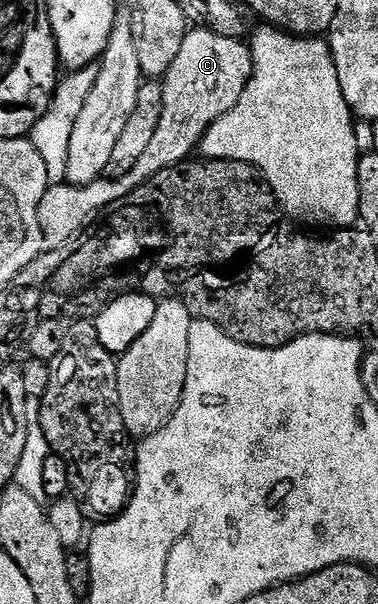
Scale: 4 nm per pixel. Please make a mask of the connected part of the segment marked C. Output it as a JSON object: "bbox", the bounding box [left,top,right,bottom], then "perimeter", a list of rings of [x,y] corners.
{"bbox":[38,27,252,249],"perimeter":[[[193,27],[186,34],[182,42],[182,50],[178,50],[178,58],[174,58],[174,66],[164,77],[162,83],[164,93],[162,94],[162,118],[158,118],[158,131],[150,142],[146,154],[130,174],[122,174],[115,178],[101,178],[89,184],[54,184],[48,187],[46,194],[42,194],[42,202],[38,206],[38,222],[42,226],[42,238],[45,249],[61,248],[66,246],[77,236],[81,236],[86,229],[92,227],[100,219],[105,208],[114,202],[126,198],[138,186],[142,186],[145,180],[154,178],[162,170],[174,167],[175,164],[185,163],[199,149],[200,140],[206,134],[206,130],[226,110],[230,110],[242,98],[242,90],[247,86],[248,80],[252,77],[252,49],[244,40],[234,38],[222,38],[222,34],[214,34],[205,28]]]}

